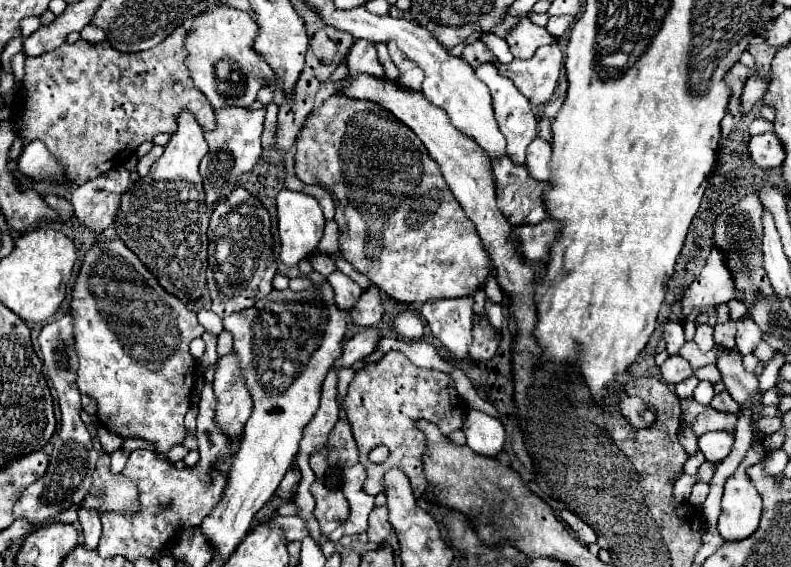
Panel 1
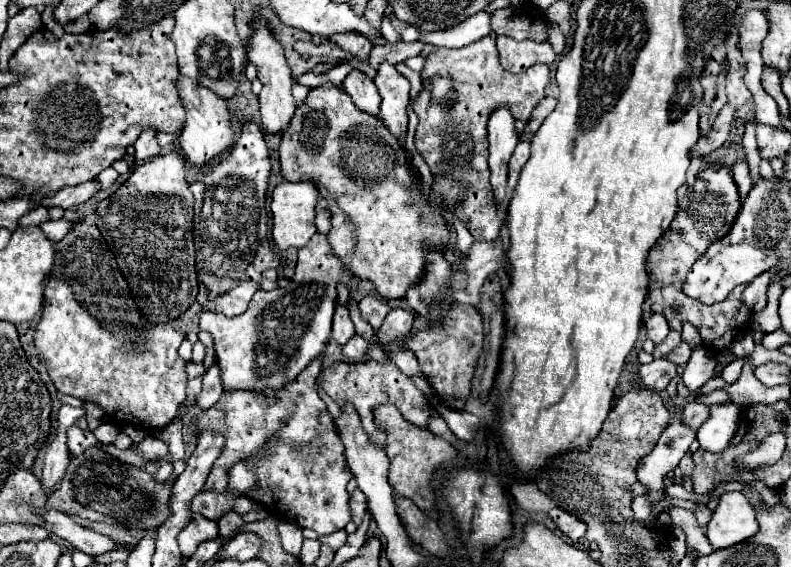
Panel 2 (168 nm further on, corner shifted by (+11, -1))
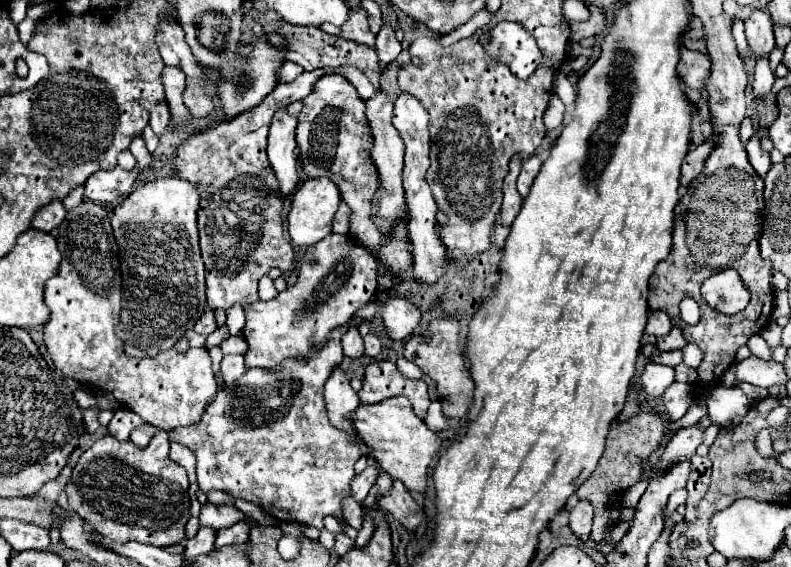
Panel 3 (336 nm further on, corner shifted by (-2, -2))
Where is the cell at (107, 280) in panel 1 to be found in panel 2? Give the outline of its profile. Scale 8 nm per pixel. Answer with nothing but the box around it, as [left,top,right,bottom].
[35,222,185,430]

